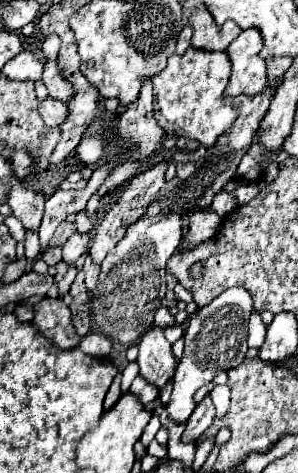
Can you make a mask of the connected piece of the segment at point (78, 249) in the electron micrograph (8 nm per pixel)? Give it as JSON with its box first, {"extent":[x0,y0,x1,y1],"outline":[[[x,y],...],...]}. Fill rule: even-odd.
{"extent":[62,233,90,265],"outline":[[[86,233],[70,235],[70,239],[62,247],[62,261],[66,261],[66,265],[74,265],[78,261],[78,257],[88,251],[88,241],[90,241],[90,237]]]}

